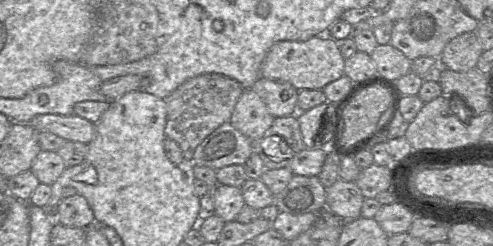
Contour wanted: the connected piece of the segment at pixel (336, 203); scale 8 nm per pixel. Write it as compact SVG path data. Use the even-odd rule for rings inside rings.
M338 179L326 188L326 208L343 221L361 217L364 196L355 182Z

